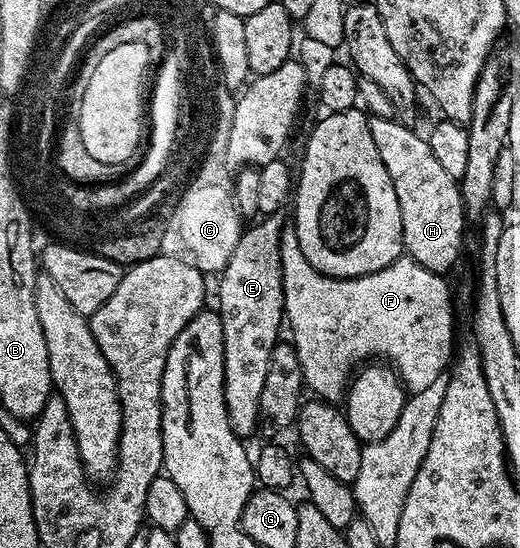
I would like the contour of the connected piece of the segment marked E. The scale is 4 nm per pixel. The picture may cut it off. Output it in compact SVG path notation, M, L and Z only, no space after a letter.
M267 216L256 221L251 231L240 233L237 248L223 265L219 278L219 306L217 313L223 329L223 387L225 388L225 408L231 421L233 432L247 440L256 433L257 403L261 400L261 388L265 388L265 372L269 372L269 352L273 352L275 343L280 341L279 325L285 322L283 313L283 280L281 274L281 244L279 237L285 229L282 217Z

